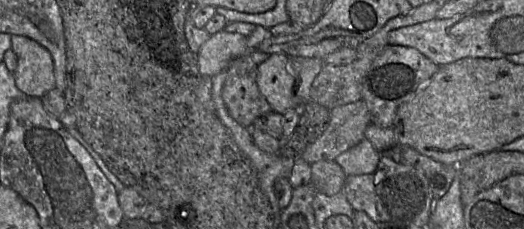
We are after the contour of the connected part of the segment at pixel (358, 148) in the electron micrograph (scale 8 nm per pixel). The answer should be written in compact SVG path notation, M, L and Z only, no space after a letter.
M364 138L338 155L335 162L342 167L347 176L369 174L376 169L381 154L368 139Z

